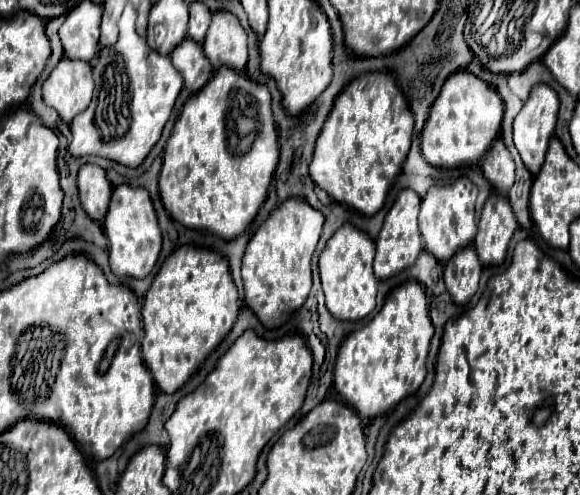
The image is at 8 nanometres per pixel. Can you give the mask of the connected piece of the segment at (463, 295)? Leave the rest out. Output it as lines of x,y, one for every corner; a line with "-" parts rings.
472,245
460,249
446,265
444,265
444,283
452,301
456,305
464,305
478,291
482,265

